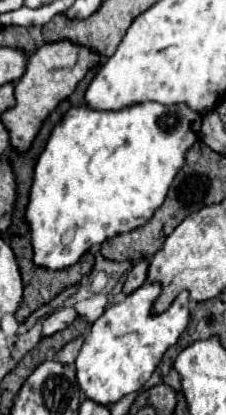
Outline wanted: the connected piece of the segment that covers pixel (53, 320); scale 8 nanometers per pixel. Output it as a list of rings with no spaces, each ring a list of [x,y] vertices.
[[[75,308],[55,310],[53,314],[49,314],[49,316],[43,320],[43,336],[51,336],[51,334],[63,330],[65,326],[69,326],[69,324],[75,320],[75,316],[77,316]]]

